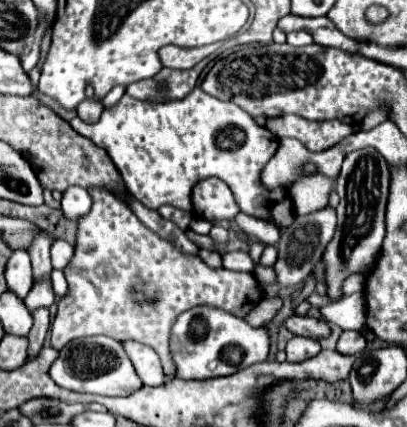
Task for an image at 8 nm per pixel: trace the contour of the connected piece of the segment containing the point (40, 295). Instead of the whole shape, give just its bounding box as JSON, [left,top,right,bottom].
[24,275,56,311]

